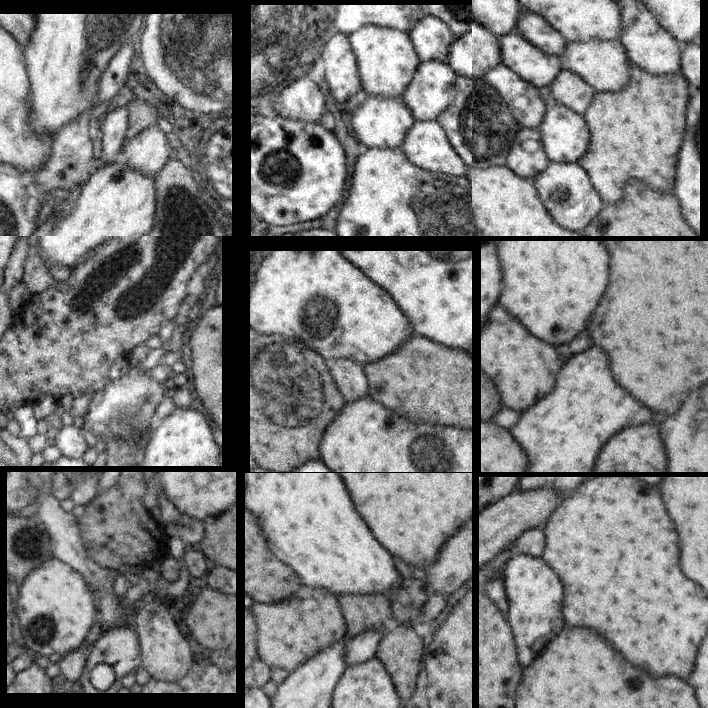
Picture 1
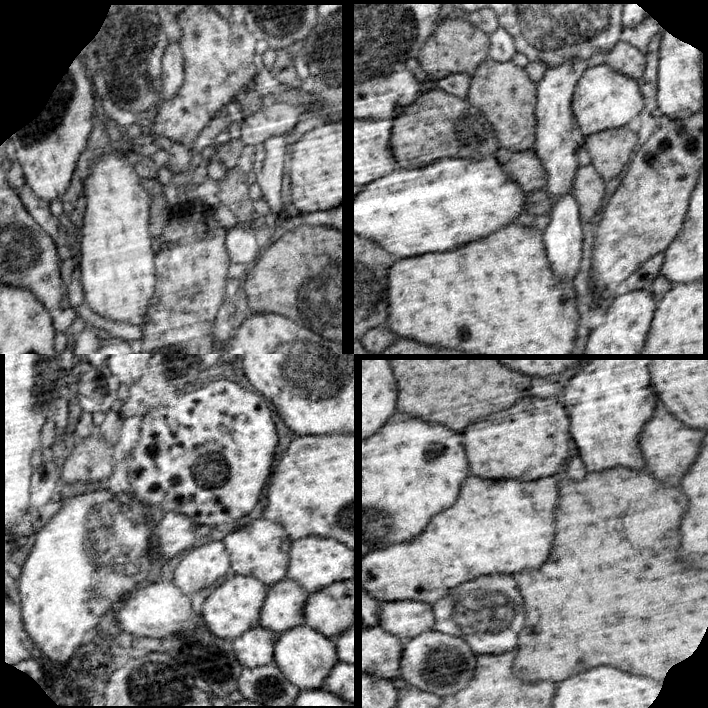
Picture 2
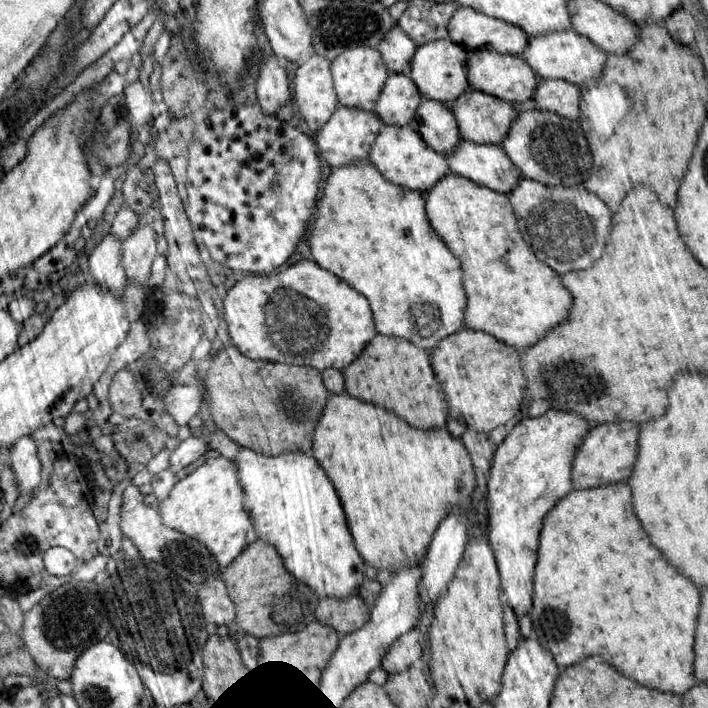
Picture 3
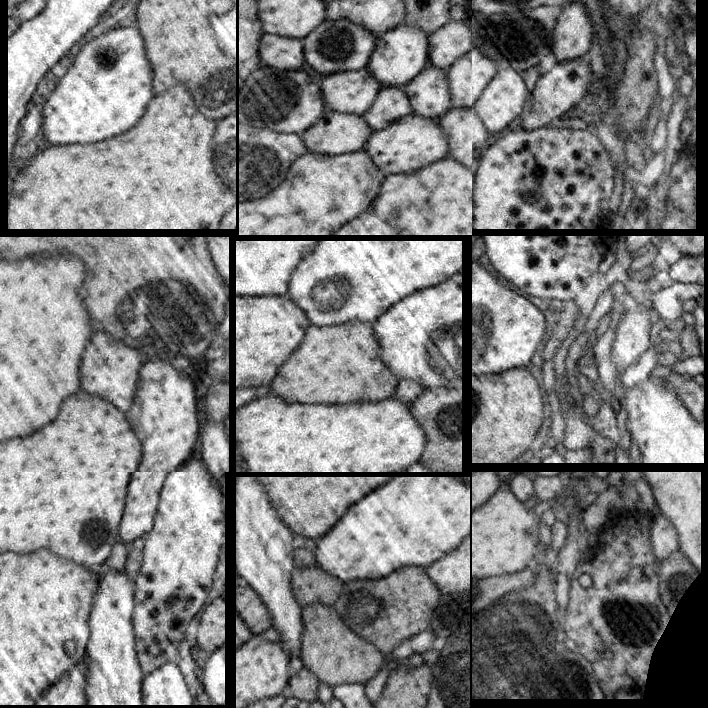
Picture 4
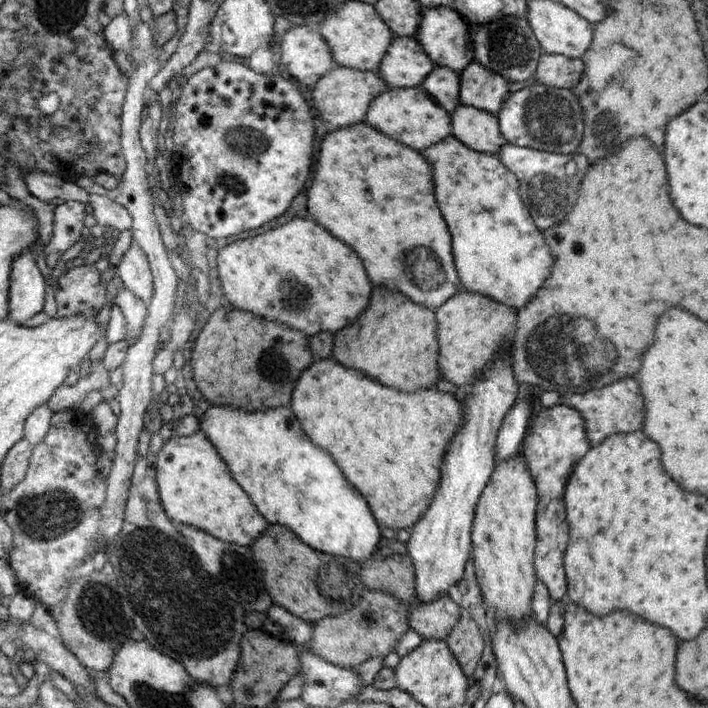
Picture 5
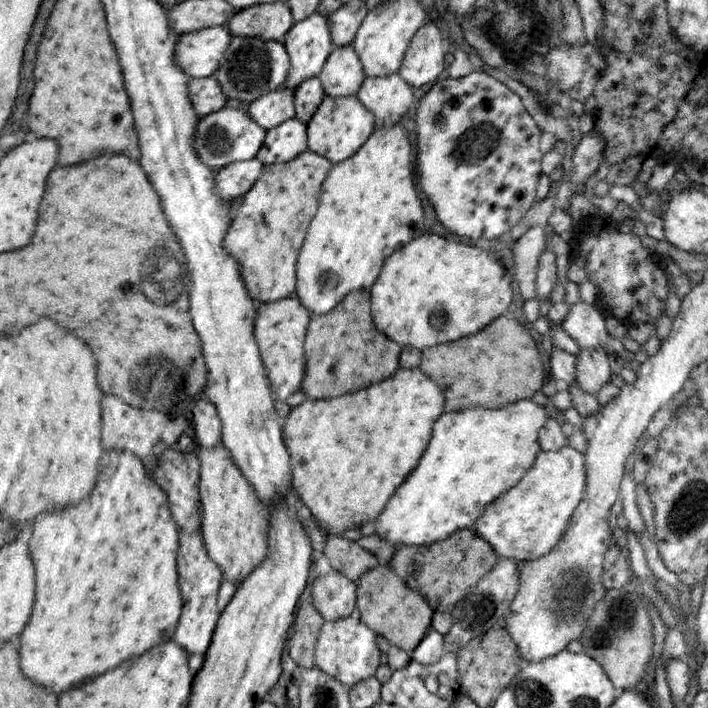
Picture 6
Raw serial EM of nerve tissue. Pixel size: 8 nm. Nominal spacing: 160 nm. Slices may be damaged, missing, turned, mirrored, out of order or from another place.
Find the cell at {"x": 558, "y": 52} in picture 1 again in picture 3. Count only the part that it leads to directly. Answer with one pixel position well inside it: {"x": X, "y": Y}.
{"x": 478, "y": 31}

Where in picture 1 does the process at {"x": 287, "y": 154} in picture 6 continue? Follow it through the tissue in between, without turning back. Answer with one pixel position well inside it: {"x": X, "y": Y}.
{"x": 527, "y": 157}

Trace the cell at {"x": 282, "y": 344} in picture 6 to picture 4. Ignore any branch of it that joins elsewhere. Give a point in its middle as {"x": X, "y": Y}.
{"x": 254, "y": 333}

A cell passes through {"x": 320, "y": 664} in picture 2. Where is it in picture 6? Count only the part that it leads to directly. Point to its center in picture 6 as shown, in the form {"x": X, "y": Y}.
{"x": 309, "y": 42}

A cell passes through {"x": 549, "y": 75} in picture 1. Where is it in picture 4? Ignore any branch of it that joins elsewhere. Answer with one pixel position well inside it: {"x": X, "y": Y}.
{"x": 333, "y": 45}

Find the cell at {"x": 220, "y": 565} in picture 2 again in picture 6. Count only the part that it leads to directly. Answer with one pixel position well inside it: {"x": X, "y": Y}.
{"x": 424, "y": 58}

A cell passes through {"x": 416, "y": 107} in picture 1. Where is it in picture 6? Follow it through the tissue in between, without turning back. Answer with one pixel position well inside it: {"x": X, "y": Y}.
{"x": 340, "y": 75}

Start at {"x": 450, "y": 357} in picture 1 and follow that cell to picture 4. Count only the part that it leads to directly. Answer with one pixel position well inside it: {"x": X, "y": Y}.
{"x": 333, "y": 365}

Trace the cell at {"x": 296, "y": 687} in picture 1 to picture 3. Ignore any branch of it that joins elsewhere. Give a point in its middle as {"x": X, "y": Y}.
{"x": 397, "y": 609}

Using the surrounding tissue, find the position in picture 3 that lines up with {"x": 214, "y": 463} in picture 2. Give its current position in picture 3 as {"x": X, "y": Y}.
{"x": 270, "y": 196}

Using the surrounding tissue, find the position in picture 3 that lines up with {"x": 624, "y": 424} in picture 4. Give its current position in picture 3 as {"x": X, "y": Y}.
{"x": 107, "y": 362}

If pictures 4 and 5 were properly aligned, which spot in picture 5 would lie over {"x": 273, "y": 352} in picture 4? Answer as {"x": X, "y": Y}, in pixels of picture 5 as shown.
{"x": 463, "y": 354}

